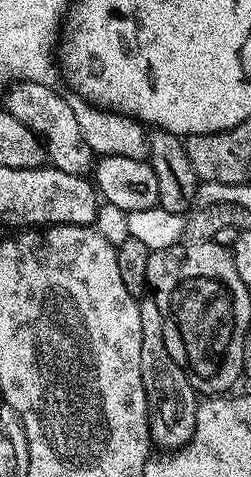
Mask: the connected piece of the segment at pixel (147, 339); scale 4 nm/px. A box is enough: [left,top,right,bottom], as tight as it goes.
[139,298,197,450]

